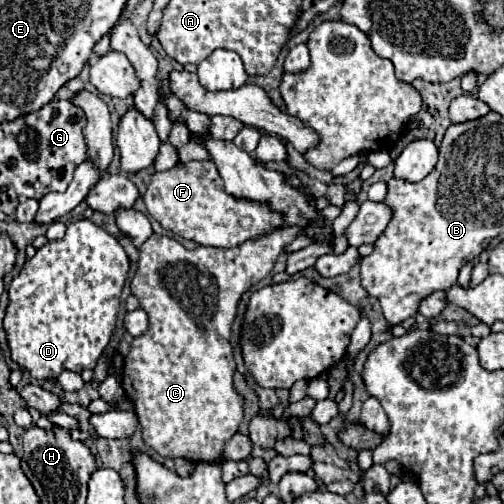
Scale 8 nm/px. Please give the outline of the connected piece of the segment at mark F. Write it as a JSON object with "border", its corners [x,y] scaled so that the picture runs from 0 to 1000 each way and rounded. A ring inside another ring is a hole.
{"border":[[[351,321],[339,337],[308,341],[292,381],[284,385],[296,425],[327,452],[359,472],[383,476],[399,488],[458,492],[494,472],[514,472],[554,444],[546,421],[522,421],[514,405],[490,405],[490,397],[466,397],[442,377],[442,357],[423,321]]]}

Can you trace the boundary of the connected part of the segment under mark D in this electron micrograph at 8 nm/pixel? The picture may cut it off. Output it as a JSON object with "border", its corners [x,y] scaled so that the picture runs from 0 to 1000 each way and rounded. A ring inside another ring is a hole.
{"border":[[[177,437],[137,444],[129,472],[97,480],[89,492],[73,496],[18,567],[18,607],[6,647],[14,655],[22,710],[73,754],[109,754],[121,734],[161,738],[165,730],[185,730],[228,655],[236,587],[256,544],[256,524],[244,488],[212,456]]]}

